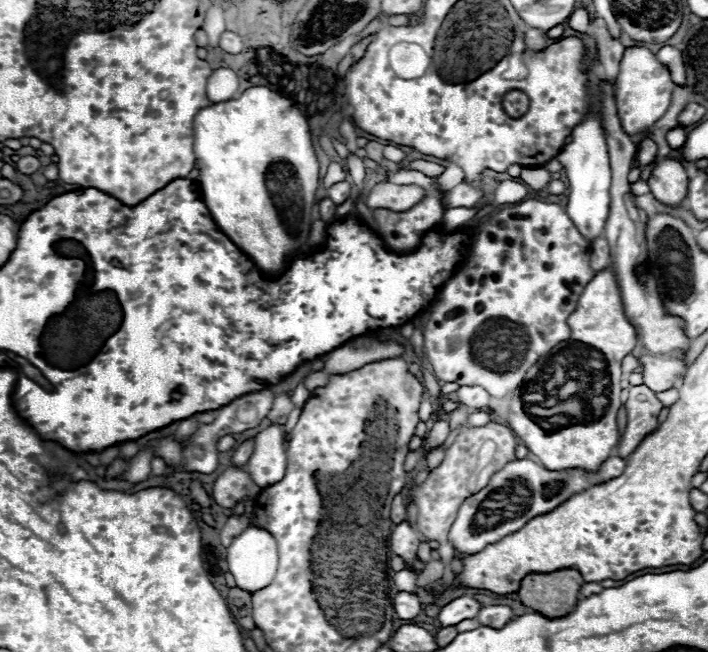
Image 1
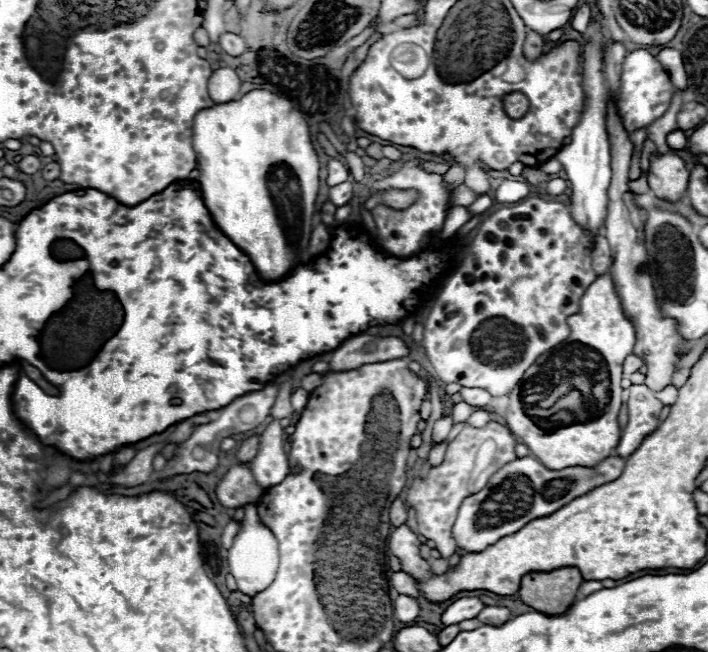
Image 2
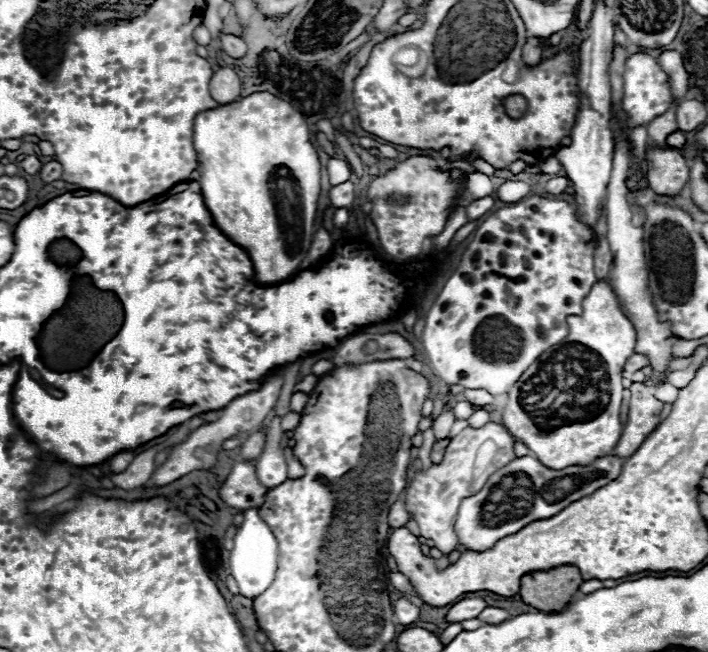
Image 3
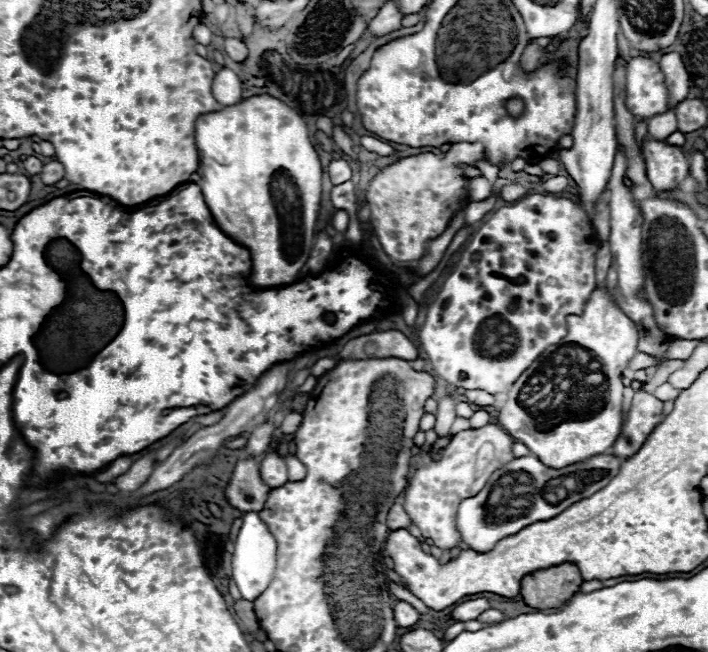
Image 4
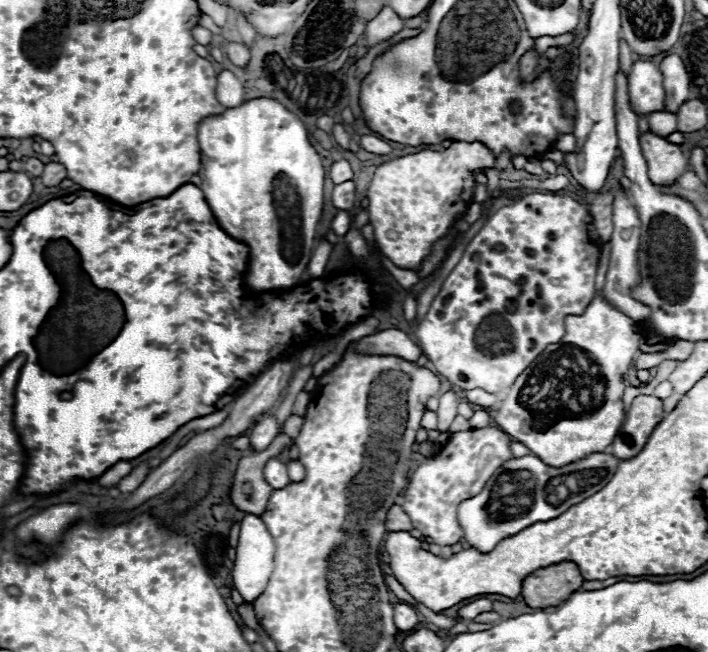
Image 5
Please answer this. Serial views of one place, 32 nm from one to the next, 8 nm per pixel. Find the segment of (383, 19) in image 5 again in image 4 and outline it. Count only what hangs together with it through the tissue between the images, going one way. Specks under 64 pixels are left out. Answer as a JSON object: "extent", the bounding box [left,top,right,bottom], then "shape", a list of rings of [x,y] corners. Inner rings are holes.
{"extent":[368,2,402,38],"shape":[[[386,2],[382,6],[382,10],[378,12],[376,18],[370,20],[368,24],[368,34],[370,38],[380,38],[380,36],[388,36],[390,32],[394,30],[400,30],[402,28],[402,14],[396,10],[396,6],[392,2]]]}

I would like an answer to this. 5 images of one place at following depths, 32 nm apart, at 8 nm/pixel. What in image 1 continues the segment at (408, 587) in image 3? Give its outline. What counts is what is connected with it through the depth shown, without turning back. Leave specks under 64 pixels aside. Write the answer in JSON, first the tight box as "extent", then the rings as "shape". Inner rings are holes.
{"extent":[392,569,417,594],"shape":[[[403,569],[396,572],[392,577],[392,582],[398,591],[406,591],[416,594],[417,589],[417,575],[410,571]]]}

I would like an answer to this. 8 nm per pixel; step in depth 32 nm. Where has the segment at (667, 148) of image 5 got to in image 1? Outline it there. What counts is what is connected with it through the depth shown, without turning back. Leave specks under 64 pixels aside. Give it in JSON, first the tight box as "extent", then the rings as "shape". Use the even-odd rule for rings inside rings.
{"extent":[648,156,688,206],"shape":[[[666,156],[664,160],[656,162],[652,174],[648,178],[650,192],[668,206],[678,206],[688,192],[688,174],[686,168],[678,158]]]}

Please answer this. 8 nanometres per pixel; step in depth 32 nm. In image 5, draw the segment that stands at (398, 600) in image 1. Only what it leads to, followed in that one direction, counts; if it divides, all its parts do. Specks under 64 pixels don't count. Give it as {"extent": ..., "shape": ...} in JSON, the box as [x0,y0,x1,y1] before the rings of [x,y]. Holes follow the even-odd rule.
{"extent":[394,604,420,632],"shape":[[[396,604],[394,606],[394,624],[398,630],[410,632],[418,626],[418,622],[420,622],[418,614],[412,606],[408,606],[408,604]]]}

